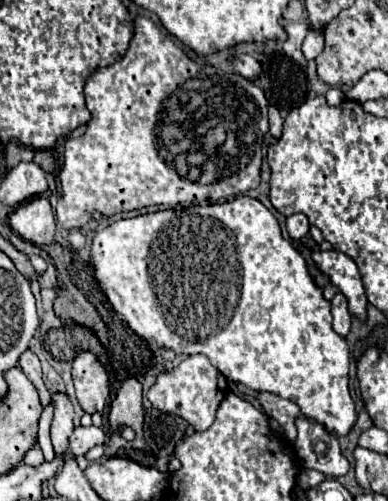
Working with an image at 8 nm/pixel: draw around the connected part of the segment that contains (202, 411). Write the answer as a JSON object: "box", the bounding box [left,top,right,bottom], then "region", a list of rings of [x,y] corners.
{"box":[148,356,228,432],"region":[[[188,356],[178,368],[162,372],[162,376],[156,378],[156,384],[148,392],[148,400],[152,402],[154,408],[178,414],[188,424],[192,424],[196,432],[202,432],[208,430],[210,424],[214,422],[220,400],[226,394],[228,394],[226,378],[210,364],[210,360],[206,356]]]}

